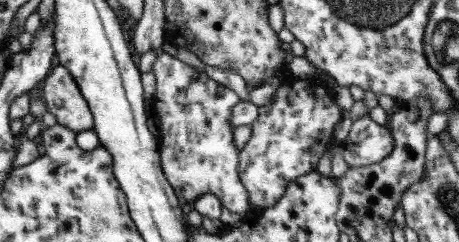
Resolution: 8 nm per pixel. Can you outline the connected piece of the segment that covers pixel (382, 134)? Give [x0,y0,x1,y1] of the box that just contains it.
[340,113,394,168]

